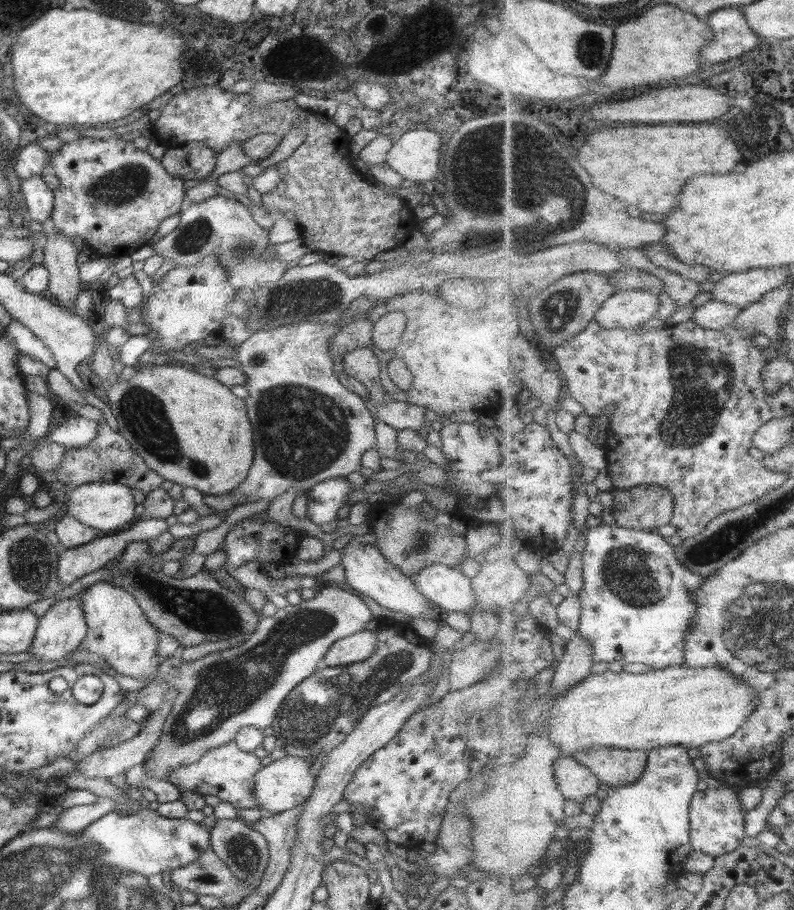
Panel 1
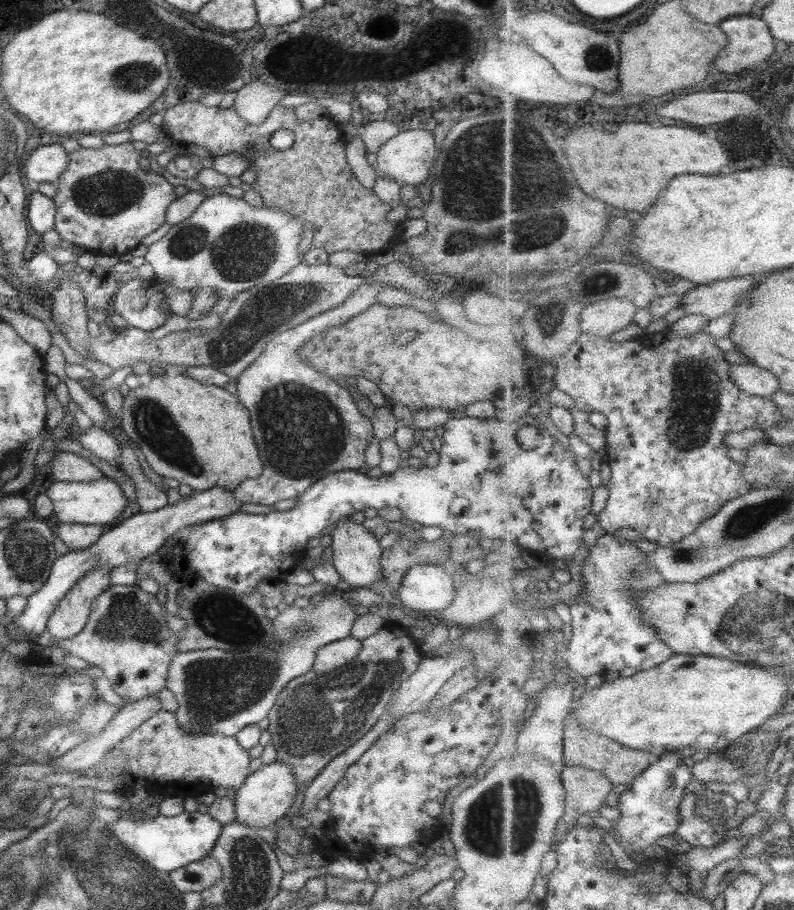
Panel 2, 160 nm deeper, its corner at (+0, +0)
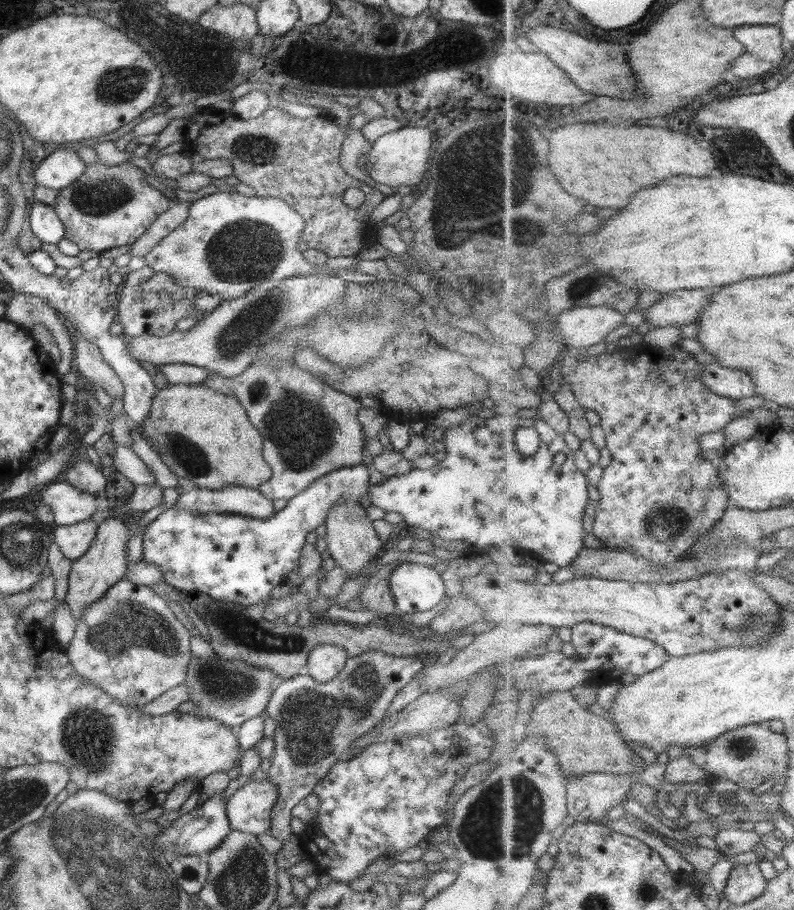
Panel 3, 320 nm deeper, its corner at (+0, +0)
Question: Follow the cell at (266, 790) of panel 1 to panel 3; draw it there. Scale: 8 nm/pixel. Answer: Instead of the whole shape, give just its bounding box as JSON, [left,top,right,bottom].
[226,780,274,834]

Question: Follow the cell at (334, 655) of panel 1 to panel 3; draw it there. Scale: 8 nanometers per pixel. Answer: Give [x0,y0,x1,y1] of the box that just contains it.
[306,644,347,683]

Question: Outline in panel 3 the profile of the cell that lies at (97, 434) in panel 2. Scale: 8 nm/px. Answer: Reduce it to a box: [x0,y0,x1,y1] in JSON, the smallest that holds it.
[113,444,153,485]

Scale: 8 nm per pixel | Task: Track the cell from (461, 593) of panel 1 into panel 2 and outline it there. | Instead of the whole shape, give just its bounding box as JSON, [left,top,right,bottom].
[396,564,455,612]

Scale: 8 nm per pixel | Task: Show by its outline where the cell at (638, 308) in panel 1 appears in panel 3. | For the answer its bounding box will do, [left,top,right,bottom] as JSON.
[557,306,625,348]

